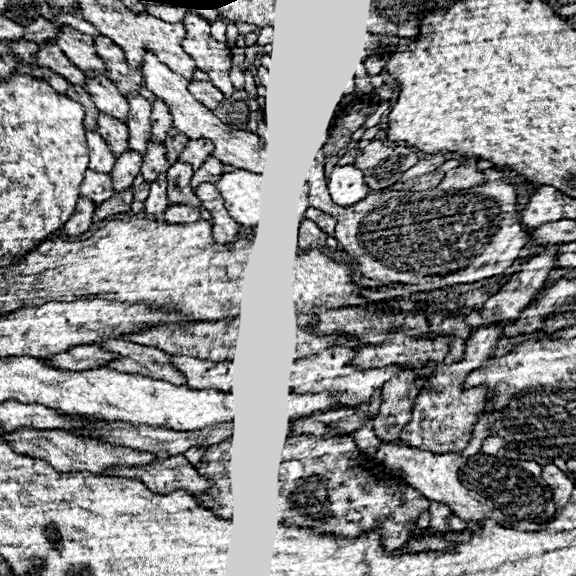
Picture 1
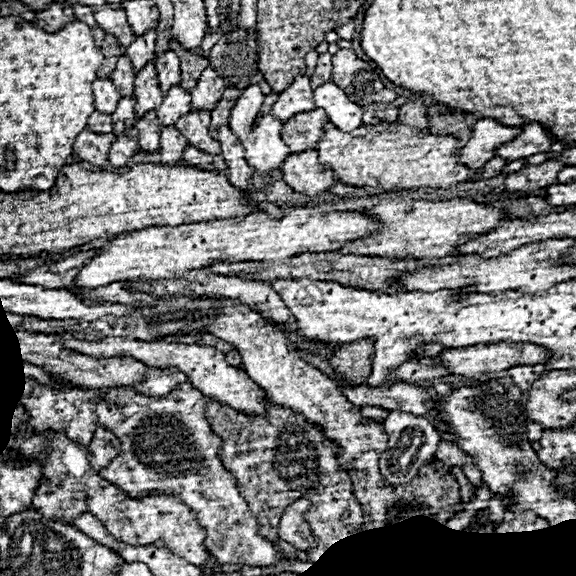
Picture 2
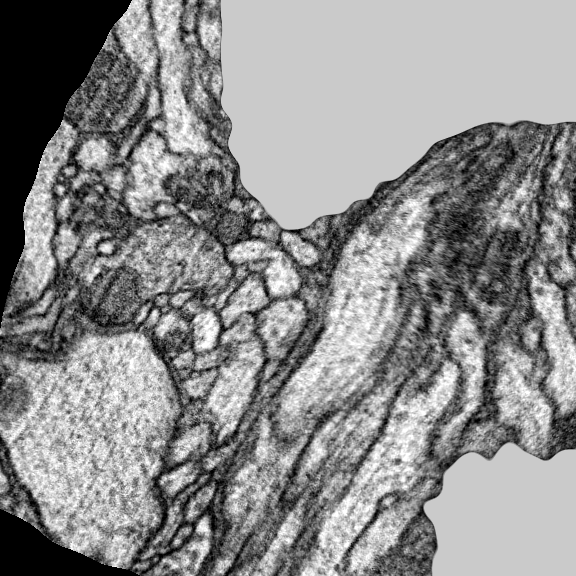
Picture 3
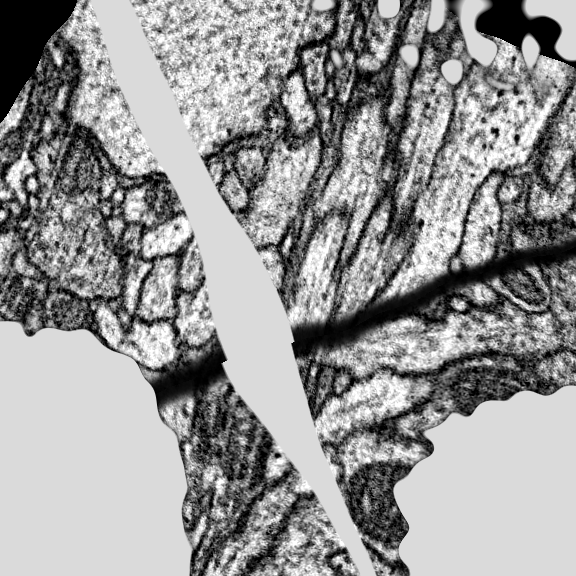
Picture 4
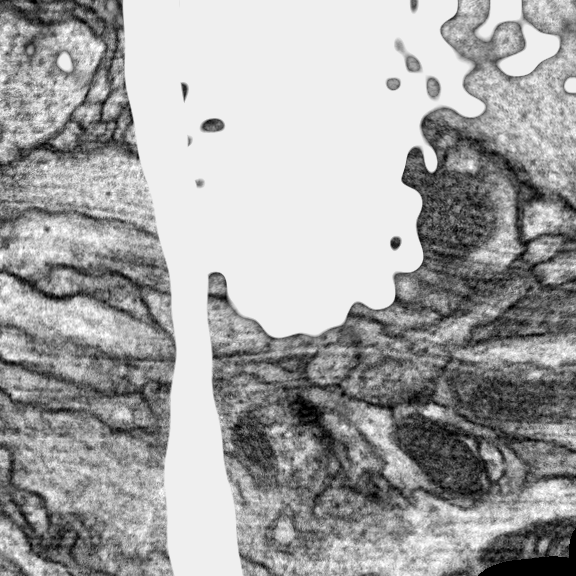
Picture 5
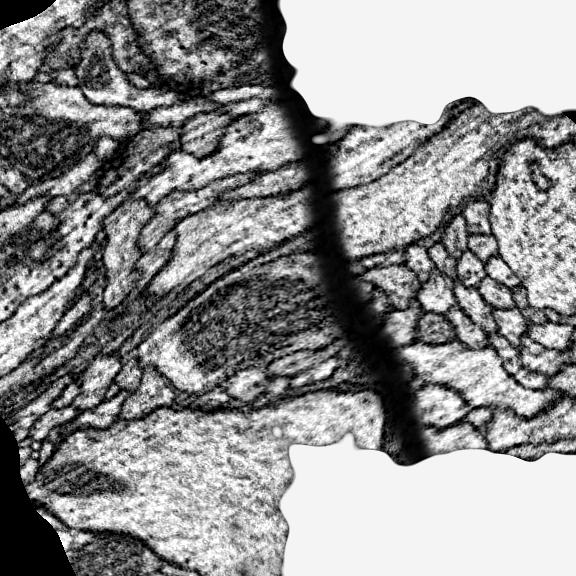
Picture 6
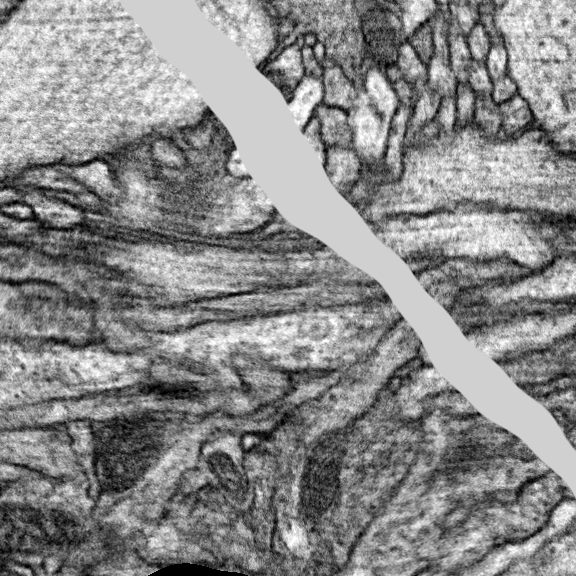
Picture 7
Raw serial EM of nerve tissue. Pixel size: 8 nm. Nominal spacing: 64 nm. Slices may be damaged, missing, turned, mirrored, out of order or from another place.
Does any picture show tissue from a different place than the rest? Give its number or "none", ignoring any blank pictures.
none

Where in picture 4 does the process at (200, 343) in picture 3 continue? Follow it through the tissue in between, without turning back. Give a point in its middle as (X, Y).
(175, 237)

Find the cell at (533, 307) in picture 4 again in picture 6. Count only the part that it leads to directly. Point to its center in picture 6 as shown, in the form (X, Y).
(103, 81)

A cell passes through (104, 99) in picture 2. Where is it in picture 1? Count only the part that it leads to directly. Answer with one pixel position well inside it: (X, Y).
(101, 159)

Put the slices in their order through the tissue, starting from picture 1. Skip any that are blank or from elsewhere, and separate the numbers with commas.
1, 5, 6, 7, 2, 4, 3

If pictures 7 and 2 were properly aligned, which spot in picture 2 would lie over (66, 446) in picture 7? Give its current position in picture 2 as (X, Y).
(540, 392)

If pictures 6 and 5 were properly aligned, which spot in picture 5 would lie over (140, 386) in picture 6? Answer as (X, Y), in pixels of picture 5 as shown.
(542, 233)

